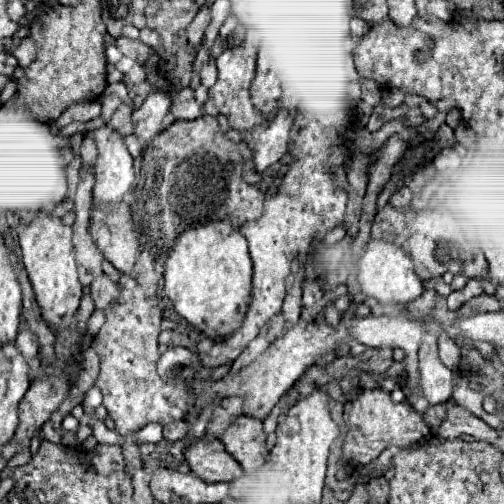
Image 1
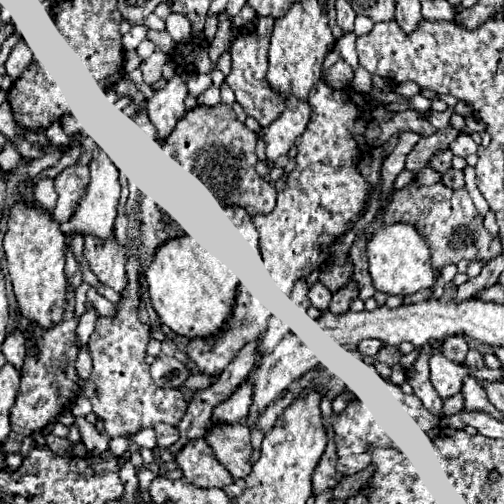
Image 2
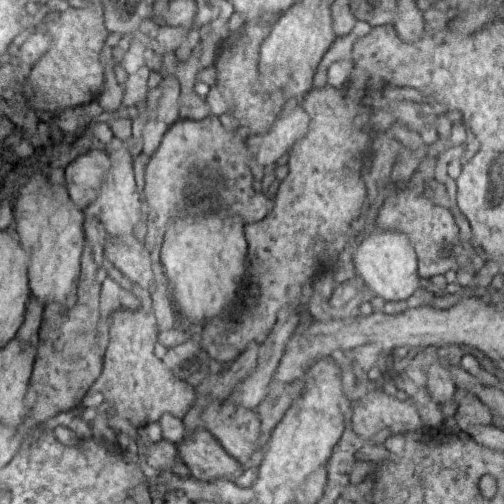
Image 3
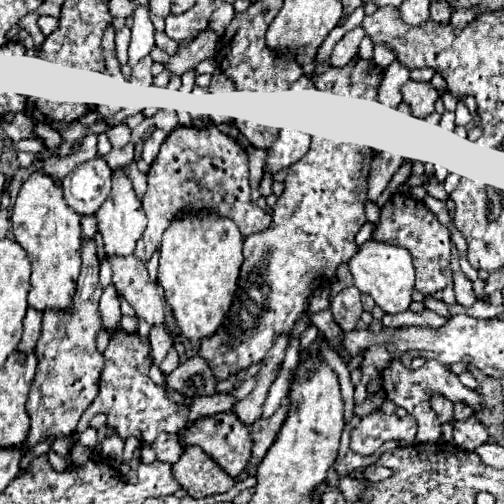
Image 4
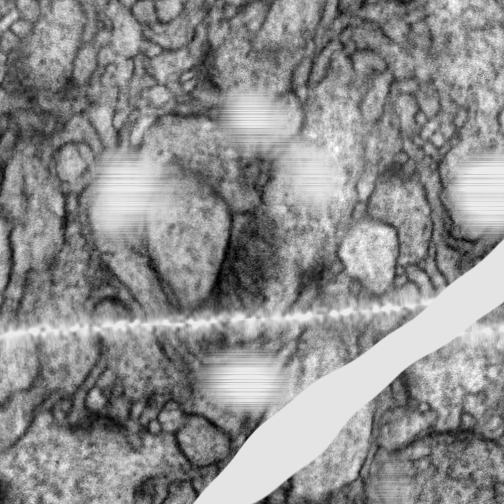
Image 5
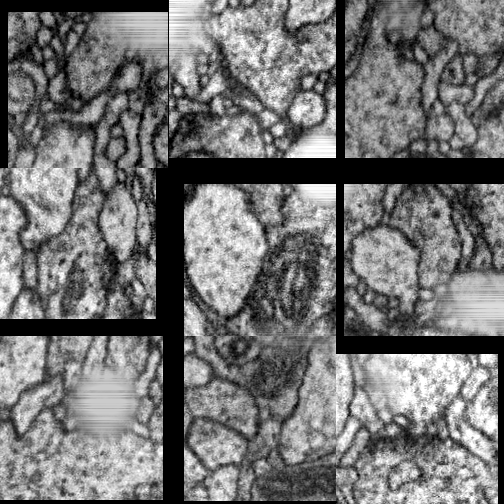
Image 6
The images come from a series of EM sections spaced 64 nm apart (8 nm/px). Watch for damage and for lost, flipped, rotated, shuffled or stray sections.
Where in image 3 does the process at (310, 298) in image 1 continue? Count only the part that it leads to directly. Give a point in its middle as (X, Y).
(320, 310)

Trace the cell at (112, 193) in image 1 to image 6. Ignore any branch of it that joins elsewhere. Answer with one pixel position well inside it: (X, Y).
(118, 221)

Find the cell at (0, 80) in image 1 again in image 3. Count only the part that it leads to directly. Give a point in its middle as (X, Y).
(0, 79)

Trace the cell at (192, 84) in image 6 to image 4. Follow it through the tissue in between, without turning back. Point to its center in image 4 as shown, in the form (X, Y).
(205, 47)

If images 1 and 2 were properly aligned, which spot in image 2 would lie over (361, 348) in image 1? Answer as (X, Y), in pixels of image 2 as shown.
(368, 342)

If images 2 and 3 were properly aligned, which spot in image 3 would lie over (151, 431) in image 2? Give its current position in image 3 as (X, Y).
(159, 425)

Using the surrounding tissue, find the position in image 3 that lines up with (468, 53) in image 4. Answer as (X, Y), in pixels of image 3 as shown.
(464, 72)

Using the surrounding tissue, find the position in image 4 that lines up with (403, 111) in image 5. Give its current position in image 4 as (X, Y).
(423, 99)

